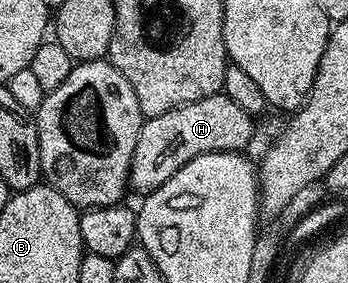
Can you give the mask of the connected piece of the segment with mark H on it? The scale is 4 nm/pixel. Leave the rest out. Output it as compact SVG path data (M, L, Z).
M220 92L213 96L205 96L201 100L193 100L189 104L181 104L177 108L169 108L169 112L161 112L161 116L153 116L144 121L141 132L137 136L137 148L133 148L133 160L131 161L131 177L129 186L132 191L140 190L140 195L152 194L177 168L185 168L189 160L193 160L202 154L209 152L225 152L234 150L236 152L246 151L247 145L251 142L251 137L255 134L253 115L245 112L245 108L240 108L229 100L226 94Z

